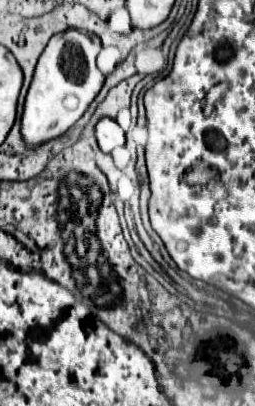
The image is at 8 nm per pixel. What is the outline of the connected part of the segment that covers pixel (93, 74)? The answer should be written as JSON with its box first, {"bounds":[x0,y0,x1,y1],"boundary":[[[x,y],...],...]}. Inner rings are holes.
{"bounds":[21,29,105,147],"boundary":[[[67,29],[49,41],[43,55],[39,57],[29,93],[25,97],[21,137],[27,147],[41,147],[51,139],[61,137],[83,117],[105,81],[103,73],[95,65],[99,49],[99,37],[87,35],[81,29]]]}

